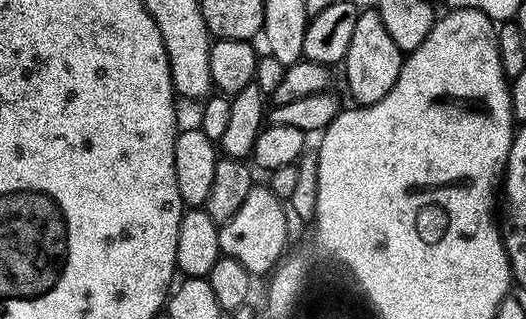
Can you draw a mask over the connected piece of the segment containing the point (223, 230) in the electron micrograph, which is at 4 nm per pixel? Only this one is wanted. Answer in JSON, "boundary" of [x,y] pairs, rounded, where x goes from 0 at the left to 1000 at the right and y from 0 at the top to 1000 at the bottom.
{"boundary":[[[483,577],[477,611],[470,611],[462,649],[454,649],[447,687],[416,715],[422,796],[454,812],[454,824],[462,824],[462,837],[483,862],[510,859],[525,843],[549,755],[549,680],[542,671],[542,643],[544,633],[525,618],[502,577]]]}

